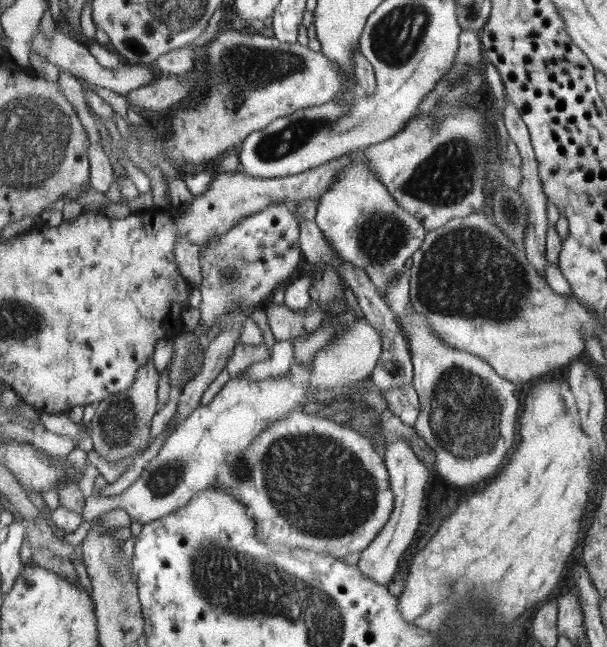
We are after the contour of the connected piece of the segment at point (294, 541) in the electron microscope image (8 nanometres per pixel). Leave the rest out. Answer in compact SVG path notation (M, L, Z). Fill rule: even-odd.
M290 411L286 417L276 419L270 425L266 425L264 432L260 433L246 449L228 453L225 460L222 461L218 473L216 473L214 487L226 490L228 494L238 498L248 508L255 521L255 536L258 541L265 542L268 546L280 546L280 548L284 546L286 552L303 549L327 553L336 559L342 559L350 554L362 553L368 548L390 522L390 514L393 514L394 507L394 494L393 490L390 489L389 471L384 462L384 455L378 448L374 448L370 438L358 433L348 424L337 423L321 414L307 414L305 411Z

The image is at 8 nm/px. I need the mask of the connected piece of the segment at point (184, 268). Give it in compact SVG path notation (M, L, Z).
M178 235L178 241L174 245L174 258L177 259L181 273L190 279L194 288L202 289L202 266L200 266L200 253L202 247L190 242L190 239Z

